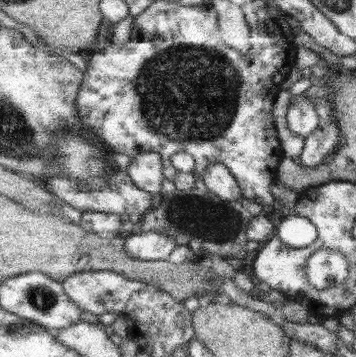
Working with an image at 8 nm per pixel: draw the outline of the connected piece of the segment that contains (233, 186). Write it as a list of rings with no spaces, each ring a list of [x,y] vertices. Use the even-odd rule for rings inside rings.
[[[213,163],[201,174],[206,187],[224,201],[237,201],[243,198],[241,187],[235,174],[223,163]]]

